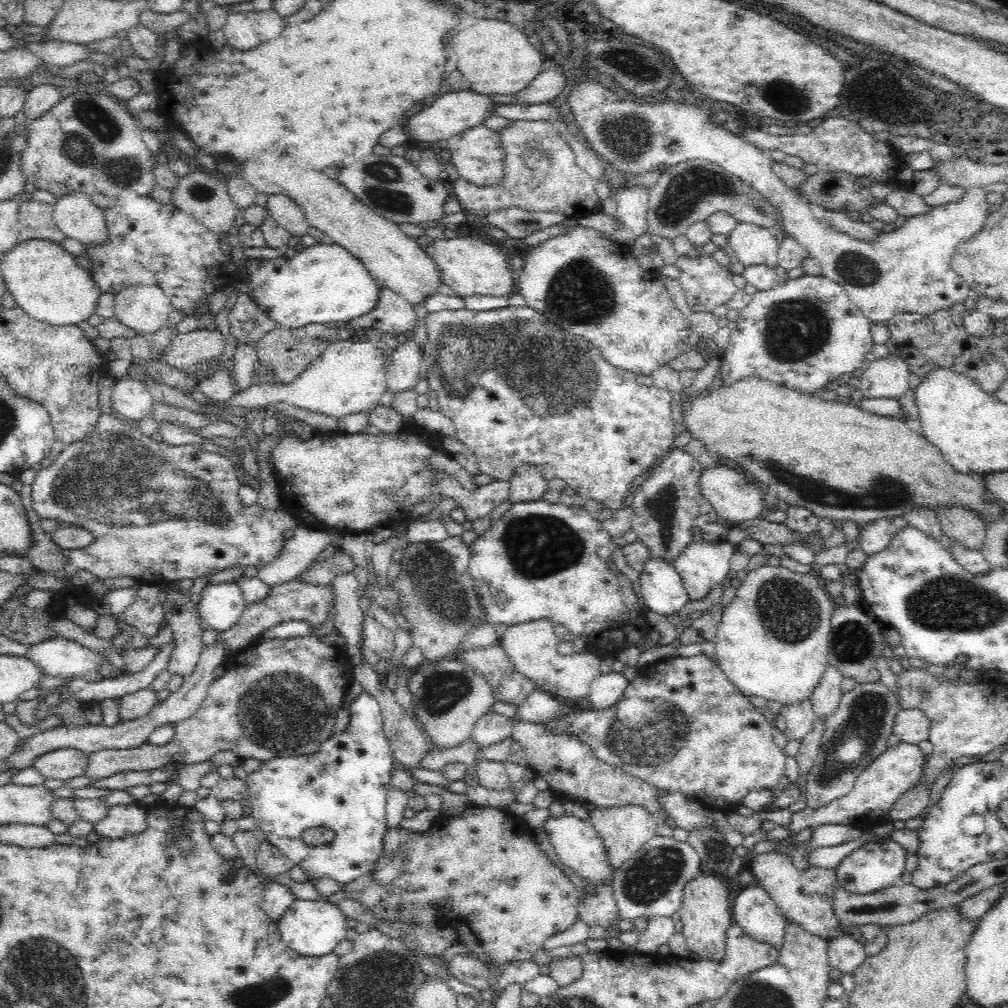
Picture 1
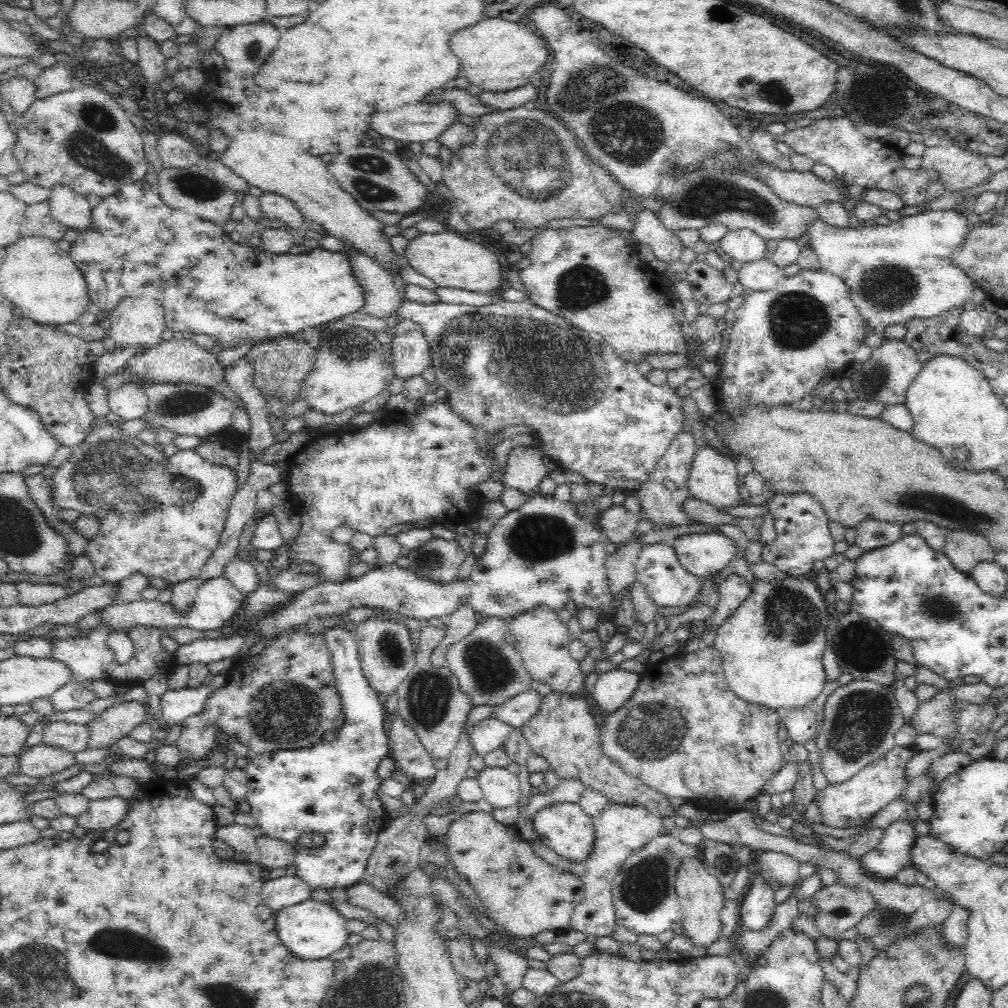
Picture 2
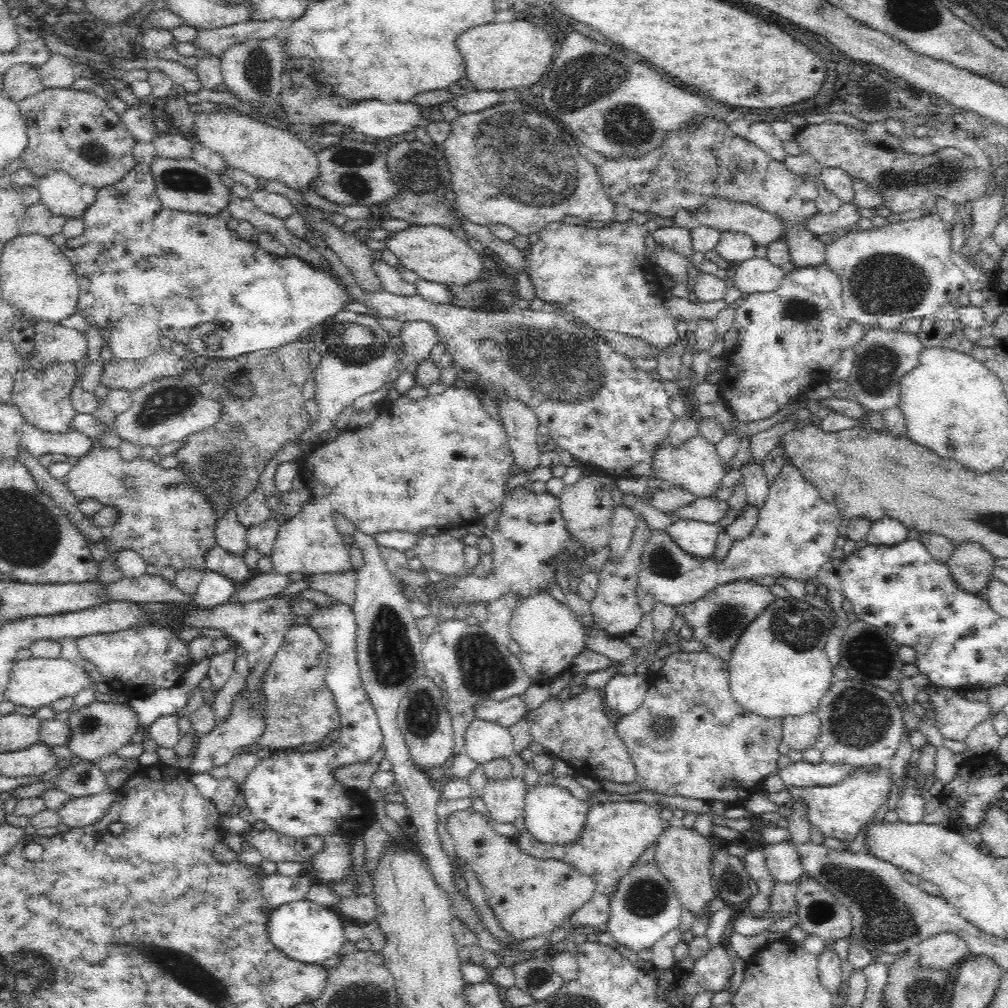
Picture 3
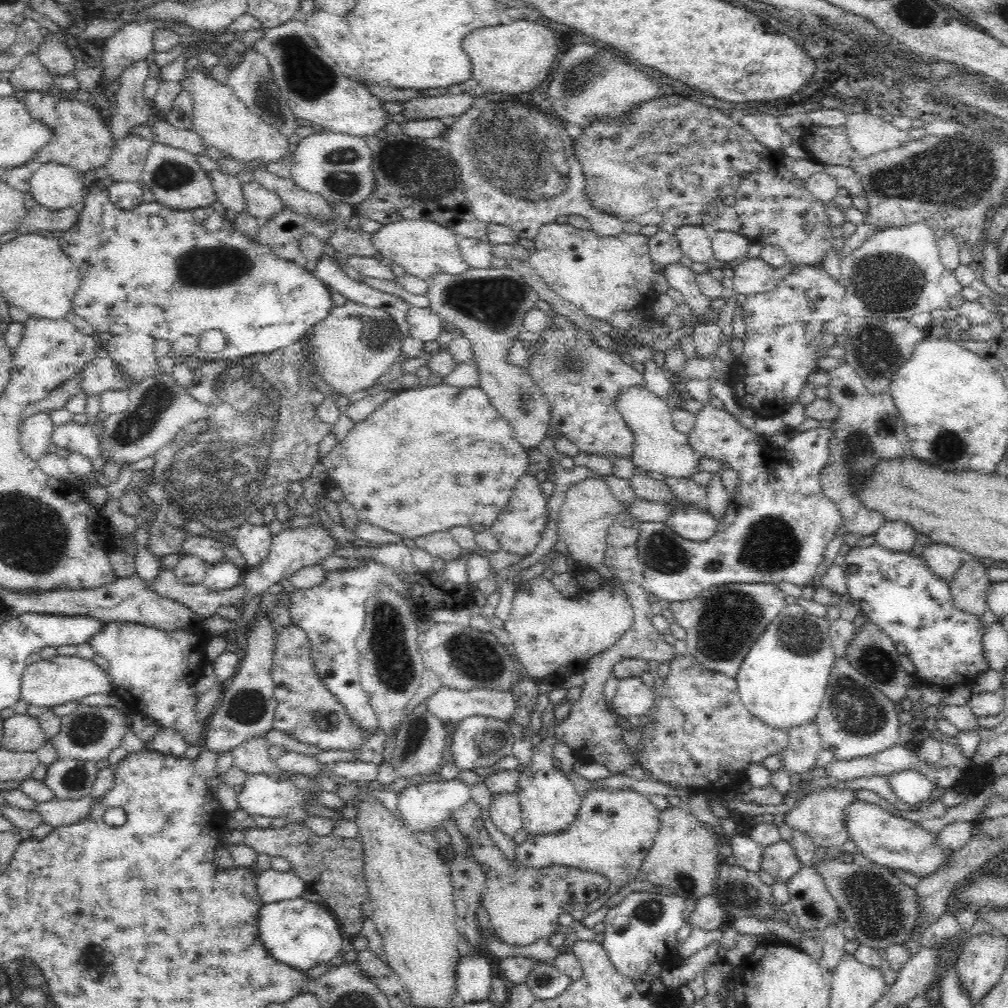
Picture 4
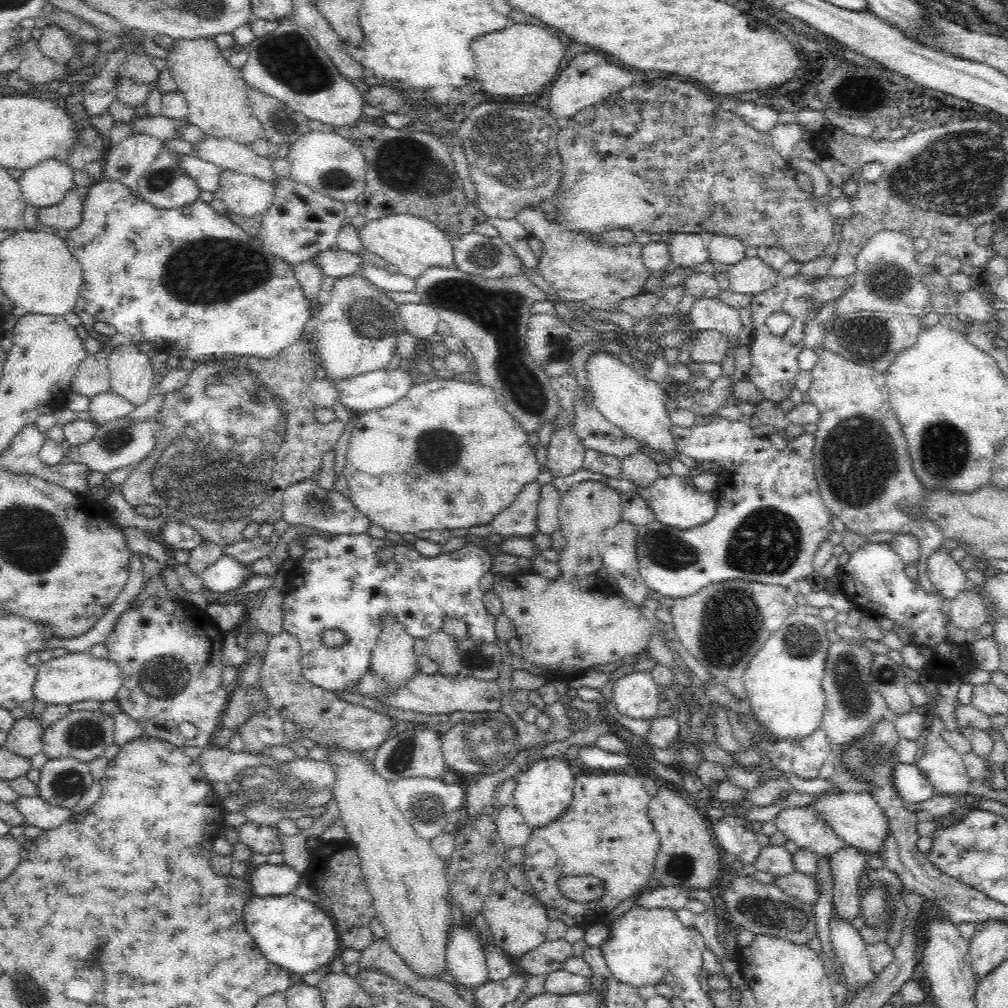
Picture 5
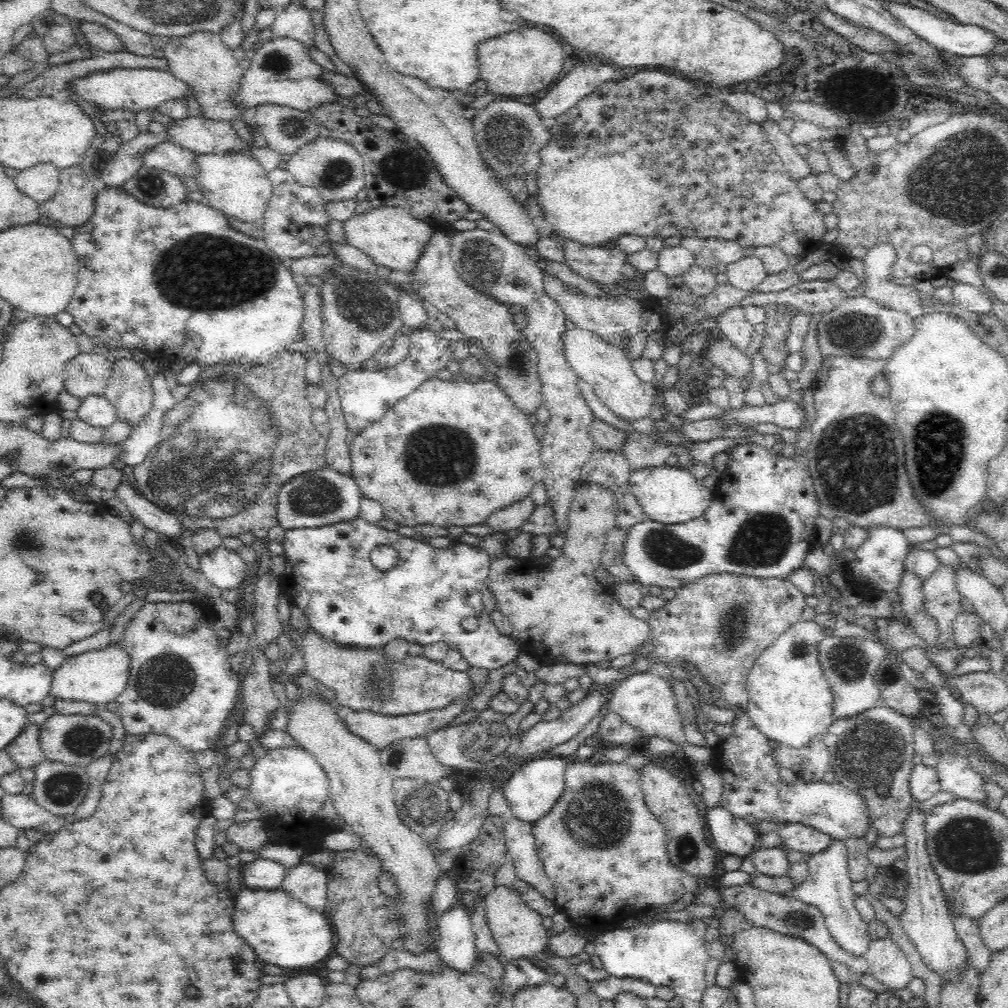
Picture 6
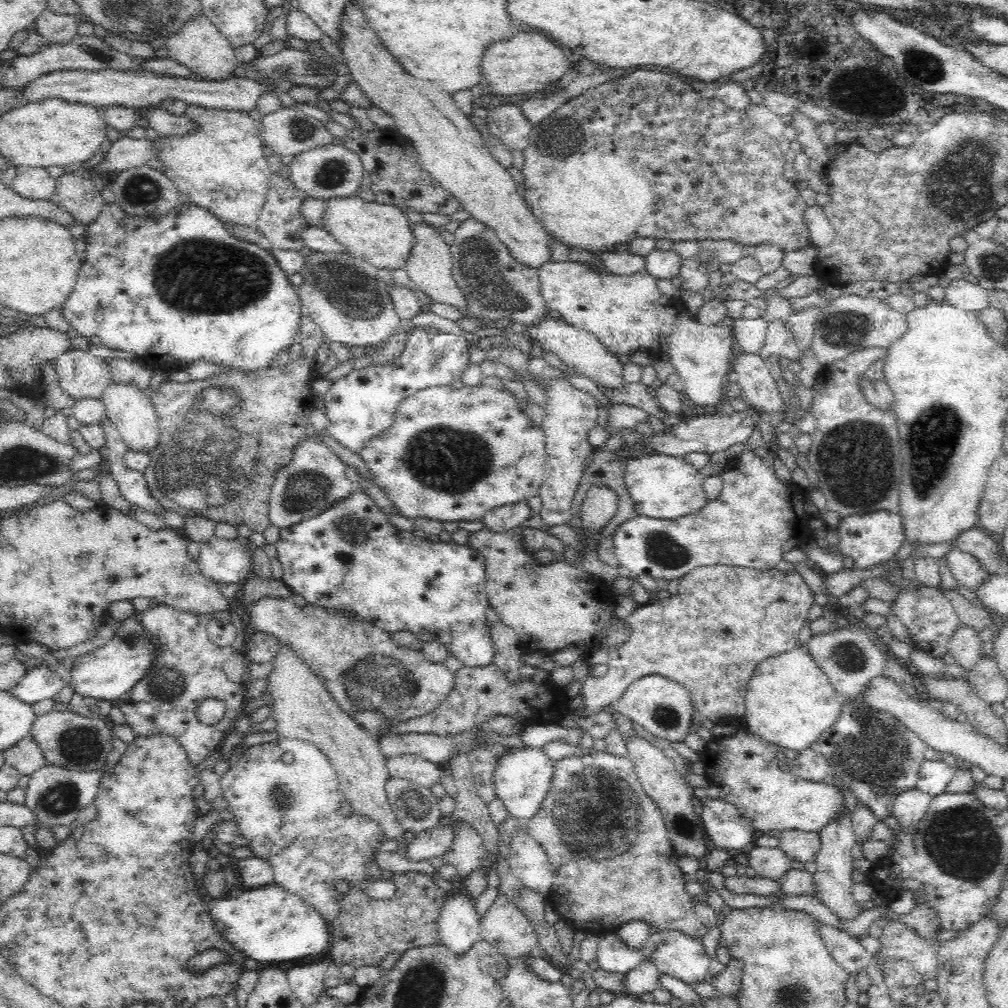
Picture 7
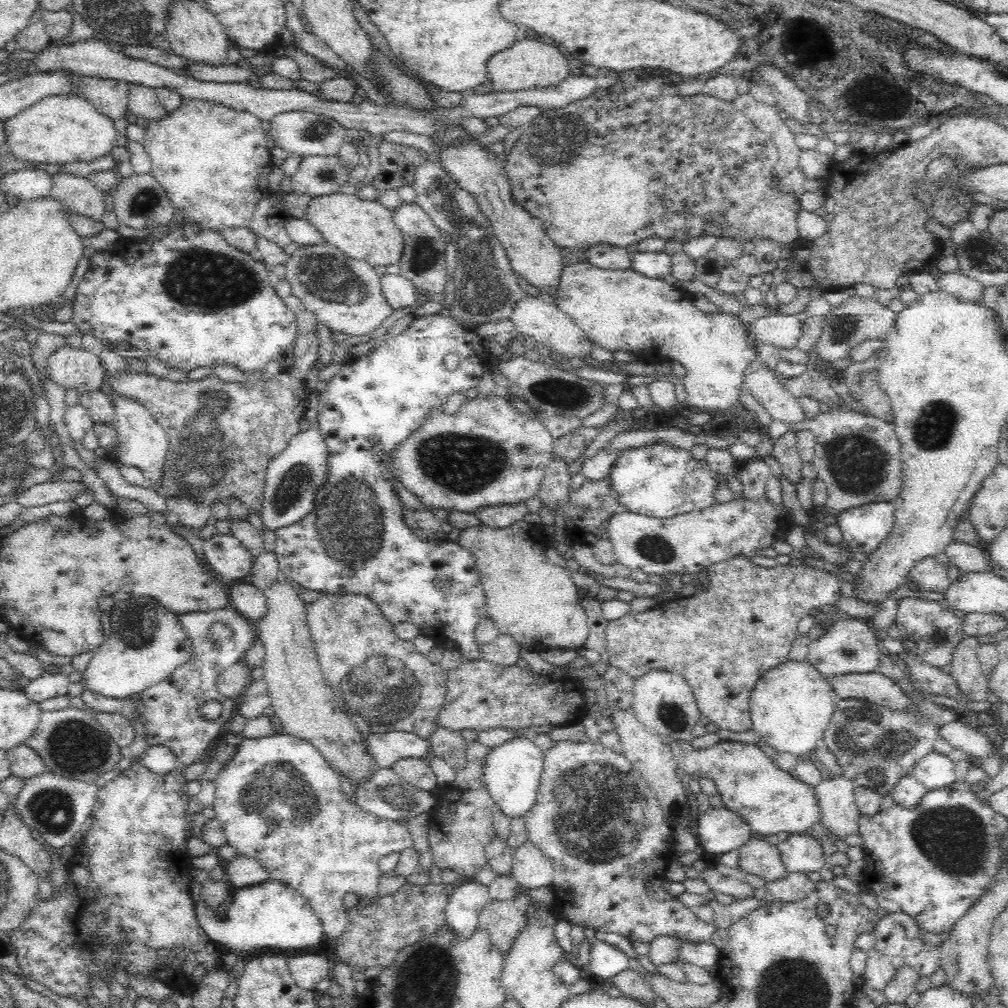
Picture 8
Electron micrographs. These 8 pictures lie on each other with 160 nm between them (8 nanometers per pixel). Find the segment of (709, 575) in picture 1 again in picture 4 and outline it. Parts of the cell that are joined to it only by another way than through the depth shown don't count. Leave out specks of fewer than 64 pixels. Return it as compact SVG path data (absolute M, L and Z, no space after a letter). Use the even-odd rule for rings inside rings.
M676 495L672 496L670 501L664 501L670 509L669 518L665 521L667 527L680 537L694 542L708 541L716 534L717 521L704 504L684 503Z

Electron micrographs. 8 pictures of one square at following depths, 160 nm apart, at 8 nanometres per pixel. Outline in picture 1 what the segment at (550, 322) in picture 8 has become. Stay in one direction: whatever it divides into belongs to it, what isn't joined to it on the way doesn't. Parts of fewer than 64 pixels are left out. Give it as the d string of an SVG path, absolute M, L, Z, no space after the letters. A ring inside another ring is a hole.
M718 462L710 466L703 466L698 476L698 489L704 495L704 499L711 504L718 517L728 521L746 521L759 518L763 510L760 491L751 485L739 468L732 468Z

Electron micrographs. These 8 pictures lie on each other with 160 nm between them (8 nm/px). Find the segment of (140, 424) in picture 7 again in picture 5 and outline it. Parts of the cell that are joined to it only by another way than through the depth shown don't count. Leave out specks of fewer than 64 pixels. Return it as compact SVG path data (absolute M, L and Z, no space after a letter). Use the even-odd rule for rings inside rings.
M138 345L113 347L106 357L110 391L126 399L134 408L146 404L155 382L150 359L138 349Z

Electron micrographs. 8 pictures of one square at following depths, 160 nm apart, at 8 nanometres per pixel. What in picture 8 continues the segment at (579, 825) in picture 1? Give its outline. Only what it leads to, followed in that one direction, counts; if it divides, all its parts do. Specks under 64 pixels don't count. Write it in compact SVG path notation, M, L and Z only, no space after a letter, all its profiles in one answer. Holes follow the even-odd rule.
M514 737L494 746L482 766L482 783L498 810L511 819L524 817L538 797L542 774L543 750L533 739Z

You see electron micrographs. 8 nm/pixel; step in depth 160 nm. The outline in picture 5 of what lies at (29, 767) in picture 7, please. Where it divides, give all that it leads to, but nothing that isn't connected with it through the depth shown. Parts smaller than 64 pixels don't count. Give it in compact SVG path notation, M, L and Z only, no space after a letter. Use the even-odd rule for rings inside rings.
M18 719L12 725L3 747L22 758L30 759L43 750L43 726L34 719Z

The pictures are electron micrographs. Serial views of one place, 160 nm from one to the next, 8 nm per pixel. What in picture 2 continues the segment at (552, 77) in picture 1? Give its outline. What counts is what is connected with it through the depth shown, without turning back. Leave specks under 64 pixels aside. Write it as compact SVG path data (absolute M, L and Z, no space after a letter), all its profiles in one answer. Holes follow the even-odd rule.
M528 84L528 86L521 86L520 88L507 92L492 93L481 91L480 94L476 96L480 102L482 102L483 106L502 111L528 106L537 95L538 86Z

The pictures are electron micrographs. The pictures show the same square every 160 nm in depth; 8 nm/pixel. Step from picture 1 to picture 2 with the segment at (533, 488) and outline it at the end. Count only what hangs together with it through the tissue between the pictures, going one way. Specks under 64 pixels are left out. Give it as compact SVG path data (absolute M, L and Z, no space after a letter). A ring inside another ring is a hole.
M514 445L506 456L504 477L501 482L522 492L530 492L544 478L541 451L532 445Z

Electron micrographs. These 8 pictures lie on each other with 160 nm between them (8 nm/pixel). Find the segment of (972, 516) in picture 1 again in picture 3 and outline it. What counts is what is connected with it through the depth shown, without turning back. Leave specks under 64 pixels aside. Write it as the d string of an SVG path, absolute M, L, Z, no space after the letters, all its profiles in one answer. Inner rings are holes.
M966 542L954 547L954 554L948 559L953 583L966 593L976 595L989 585L995 567L995 558L976 542Z

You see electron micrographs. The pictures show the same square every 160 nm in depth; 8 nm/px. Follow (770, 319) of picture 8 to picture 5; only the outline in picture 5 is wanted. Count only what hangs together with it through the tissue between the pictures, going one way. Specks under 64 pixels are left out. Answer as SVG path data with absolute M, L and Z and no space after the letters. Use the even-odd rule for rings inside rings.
M717 297L699 298L689 313L693 328L701 331L713 330L729 337L730 344L743 345L748 330L741 324L739 310L724 304Z

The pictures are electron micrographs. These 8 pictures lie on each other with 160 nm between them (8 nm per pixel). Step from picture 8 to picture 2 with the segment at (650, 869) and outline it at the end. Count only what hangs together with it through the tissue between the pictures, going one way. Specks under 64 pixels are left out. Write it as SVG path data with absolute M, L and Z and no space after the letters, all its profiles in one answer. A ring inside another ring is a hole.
M610 803L598 816L592 817L592 828L594 829L592 850L590 850L588 858L584 858L582 862L574 862L558 856L554 850L548 848L538 838L528 841L528 845L532 847L532 852L538 858L544 859L560 871L575 874L584 883L584 898L574 909L569 927L580 930L590 938L612 934L616 925L616 913L613 909L611 895L613 878L619 873L627 858L635 853L635 850L644 848L653 838L664 834L663 817L661 814L650 812L642 805Z

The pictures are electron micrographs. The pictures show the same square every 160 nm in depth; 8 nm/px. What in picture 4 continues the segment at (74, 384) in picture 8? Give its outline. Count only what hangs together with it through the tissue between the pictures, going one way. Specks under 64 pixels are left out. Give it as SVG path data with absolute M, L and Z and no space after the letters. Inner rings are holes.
M101 353L83 366L80 385L86 395L94 396L107 390L128 391L130 381L108 354Z

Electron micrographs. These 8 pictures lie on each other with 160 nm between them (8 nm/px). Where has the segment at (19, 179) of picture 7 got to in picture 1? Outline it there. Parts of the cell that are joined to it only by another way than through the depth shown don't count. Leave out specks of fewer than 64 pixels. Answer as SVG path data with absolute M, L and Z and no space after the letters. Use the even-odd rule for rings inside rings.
M68 193L57 197L53 205L53 221L66 238L76 238L80 244L100 244L108 238L103 209L82 193Z

